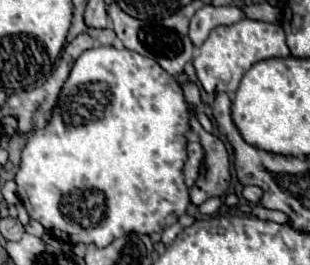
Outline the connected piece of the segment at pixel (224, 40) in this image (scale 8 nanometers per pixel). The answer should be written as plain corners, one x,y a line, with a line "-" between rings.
244,18
236,24
214,28
200,46
200,54
192,60
192,66
196,70
202,88
208,94
218,94
218,92
236,92
244,72
252,64
266,58
286,58
286,56
290,56
290,50
286,46
286,36
280,24
268,24

